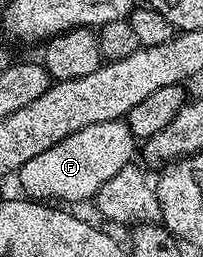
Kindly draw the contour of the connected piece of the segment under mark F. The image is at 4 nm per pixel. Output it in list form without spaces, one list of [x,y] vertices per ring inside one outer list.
[[[122,119],[102,121],[99,124],[88,125],[87,128],[80,129],[70,136],[65,136],[58,144],[52,145],[44,153],[39,153],[24,164],[16,172],[16,180],[22,186],[21,194],[31,201],[57,201],[62,205],[74,205],[70,203],[82,203],[93,200],[94,194],[104,185],[104,181],[109,181],[115,173],[120,173],[120,169],[131,166],[133,155],[136,155],[136,140],[133,133],[128,129],[128,125]]]

